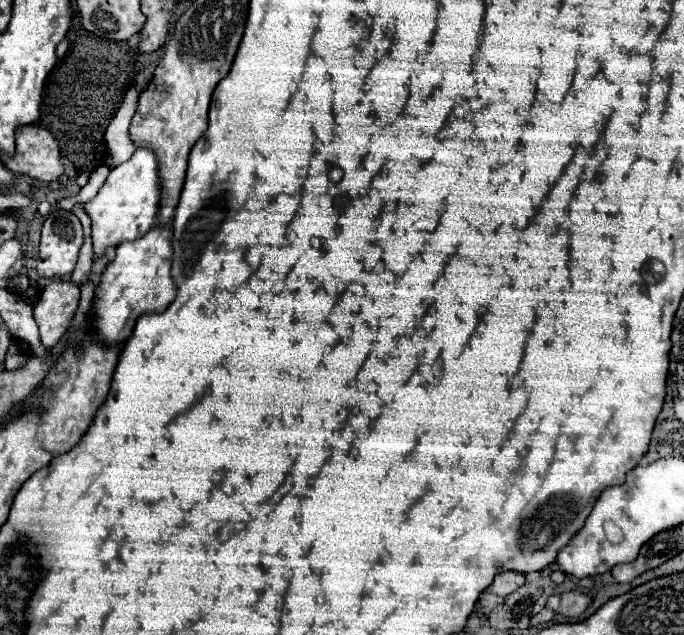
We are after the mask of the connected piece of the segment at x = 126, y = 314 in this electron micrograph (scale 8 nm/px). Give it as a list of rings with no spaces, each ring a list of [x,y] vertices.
[[[161,224],[151,228],[139,240],[127,240],[117,246],[117,256],[107,264],[101,282],[95,292],[95,328],[107,344],[123,344],[133,328],[135,320],[145,312],[163,312],[175,298],[175,280],[171,280],[173,260],[173,228]]]

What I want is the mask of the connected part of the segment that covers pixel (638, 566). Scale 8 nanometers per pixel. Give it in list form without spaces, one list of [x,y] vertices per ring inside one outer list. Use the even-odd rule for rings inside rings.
[[[635,560],[635,562],[631,562],[631,564],[617,564],[617,566],[611,570],[611,574],[613,574],[613,578],[615,578],[617,582],[631,582],[635,576],[643,574],[647,568],[649,568],[649,566],[647,566],[643,560]]]

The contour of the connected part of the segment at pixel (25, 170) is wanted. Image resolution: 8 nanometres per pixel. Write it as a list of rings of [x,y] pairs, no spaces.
[[[23,126],[23,128],[19,128],[15,138],[17,138],[17,150],[15,150],[13,158],[3,158],[3,164],[7,170],[11,170],[15,174],[27,174],[41,182],[55,182],[61,178],[61,174],[65,172],[65,166],[61,160],[57,140],[51,136],[49,130],[45,130],[41,126]]]

